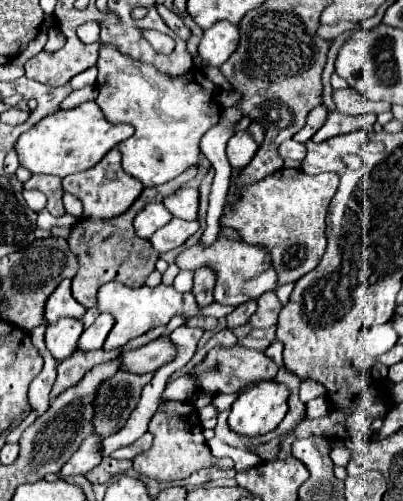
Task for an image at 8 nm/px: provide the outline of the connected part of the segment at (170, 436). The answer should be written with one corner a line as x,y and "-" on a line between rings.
166,402
160,406
160,430
148,430
154,436
154,444
148,452
142,452
142,456
134,458
134,470
138,474
144,474
154,480
180,480
190,476
192,472
198,472
202,468
222,468
230,470
234,468
234,462
230,458
214,458
210,448
206,446
206,440
202,436
202,426
196,414
196,408
186,402

